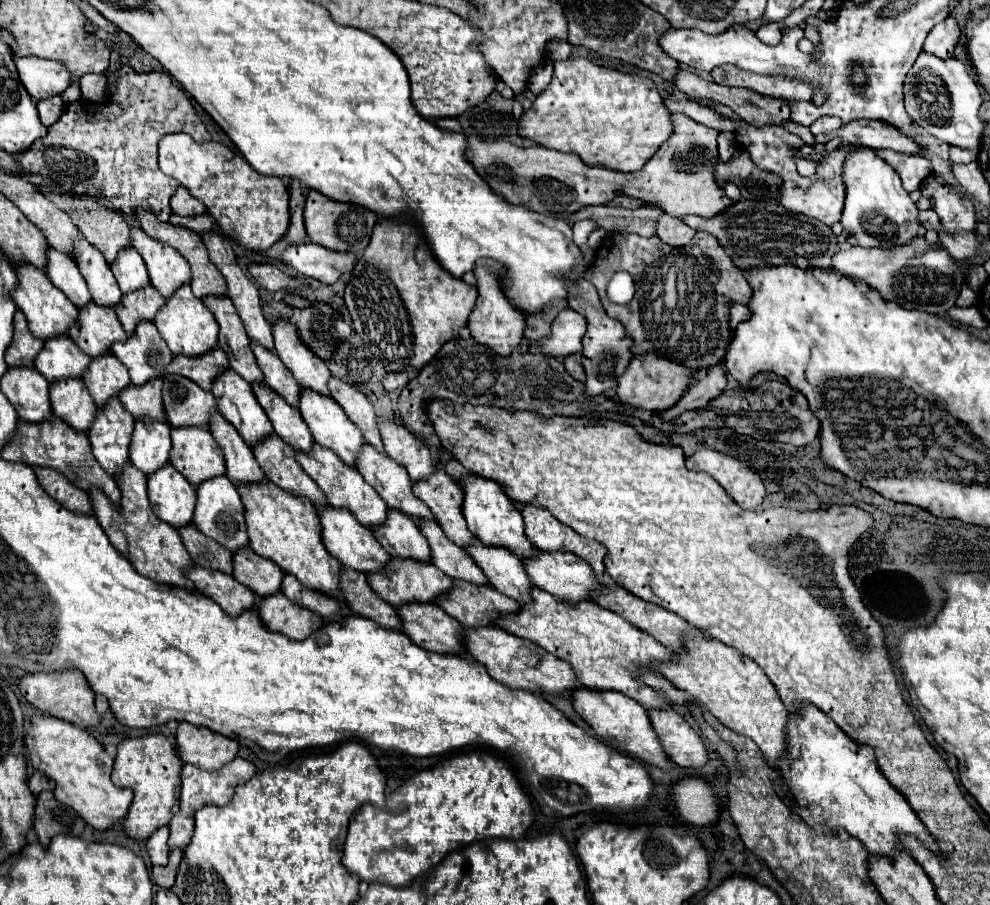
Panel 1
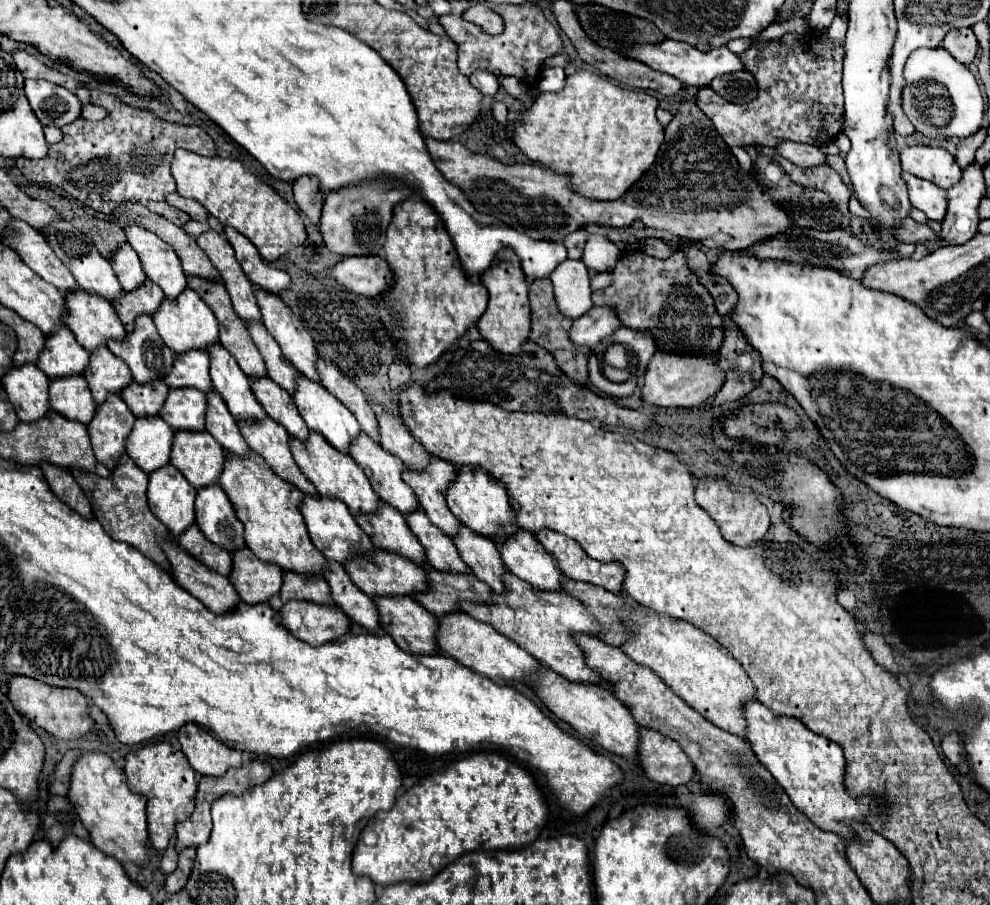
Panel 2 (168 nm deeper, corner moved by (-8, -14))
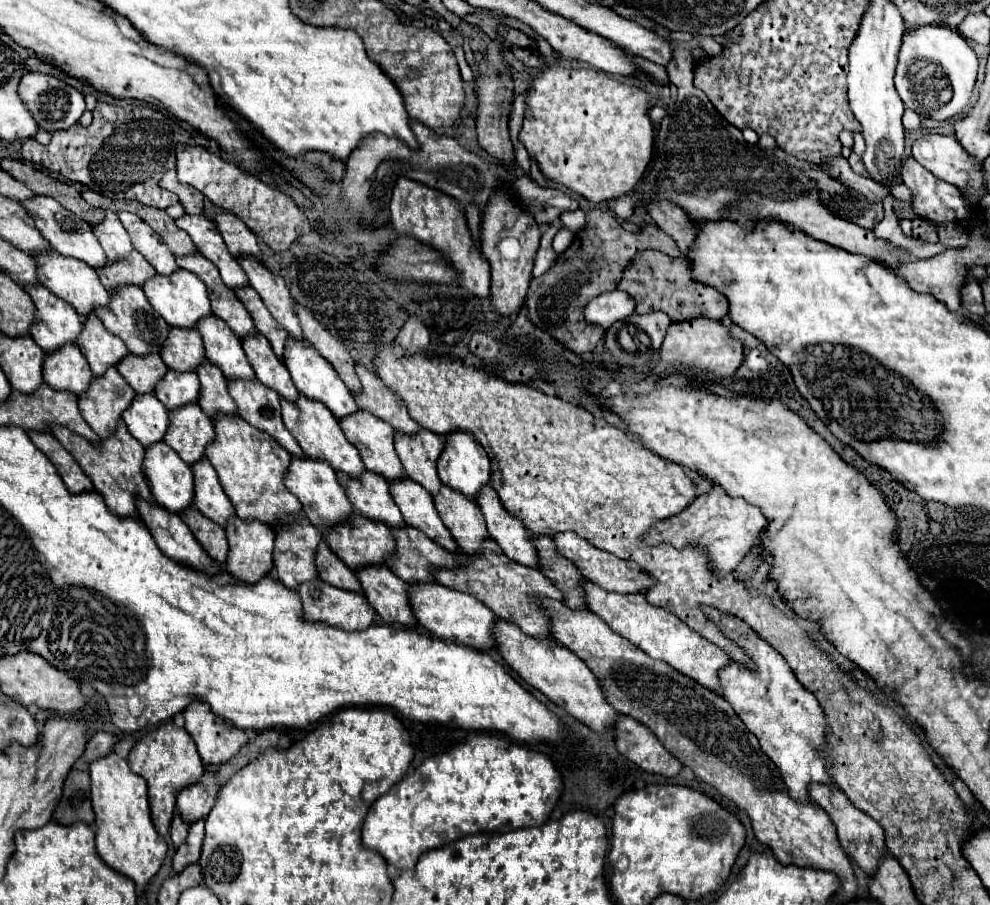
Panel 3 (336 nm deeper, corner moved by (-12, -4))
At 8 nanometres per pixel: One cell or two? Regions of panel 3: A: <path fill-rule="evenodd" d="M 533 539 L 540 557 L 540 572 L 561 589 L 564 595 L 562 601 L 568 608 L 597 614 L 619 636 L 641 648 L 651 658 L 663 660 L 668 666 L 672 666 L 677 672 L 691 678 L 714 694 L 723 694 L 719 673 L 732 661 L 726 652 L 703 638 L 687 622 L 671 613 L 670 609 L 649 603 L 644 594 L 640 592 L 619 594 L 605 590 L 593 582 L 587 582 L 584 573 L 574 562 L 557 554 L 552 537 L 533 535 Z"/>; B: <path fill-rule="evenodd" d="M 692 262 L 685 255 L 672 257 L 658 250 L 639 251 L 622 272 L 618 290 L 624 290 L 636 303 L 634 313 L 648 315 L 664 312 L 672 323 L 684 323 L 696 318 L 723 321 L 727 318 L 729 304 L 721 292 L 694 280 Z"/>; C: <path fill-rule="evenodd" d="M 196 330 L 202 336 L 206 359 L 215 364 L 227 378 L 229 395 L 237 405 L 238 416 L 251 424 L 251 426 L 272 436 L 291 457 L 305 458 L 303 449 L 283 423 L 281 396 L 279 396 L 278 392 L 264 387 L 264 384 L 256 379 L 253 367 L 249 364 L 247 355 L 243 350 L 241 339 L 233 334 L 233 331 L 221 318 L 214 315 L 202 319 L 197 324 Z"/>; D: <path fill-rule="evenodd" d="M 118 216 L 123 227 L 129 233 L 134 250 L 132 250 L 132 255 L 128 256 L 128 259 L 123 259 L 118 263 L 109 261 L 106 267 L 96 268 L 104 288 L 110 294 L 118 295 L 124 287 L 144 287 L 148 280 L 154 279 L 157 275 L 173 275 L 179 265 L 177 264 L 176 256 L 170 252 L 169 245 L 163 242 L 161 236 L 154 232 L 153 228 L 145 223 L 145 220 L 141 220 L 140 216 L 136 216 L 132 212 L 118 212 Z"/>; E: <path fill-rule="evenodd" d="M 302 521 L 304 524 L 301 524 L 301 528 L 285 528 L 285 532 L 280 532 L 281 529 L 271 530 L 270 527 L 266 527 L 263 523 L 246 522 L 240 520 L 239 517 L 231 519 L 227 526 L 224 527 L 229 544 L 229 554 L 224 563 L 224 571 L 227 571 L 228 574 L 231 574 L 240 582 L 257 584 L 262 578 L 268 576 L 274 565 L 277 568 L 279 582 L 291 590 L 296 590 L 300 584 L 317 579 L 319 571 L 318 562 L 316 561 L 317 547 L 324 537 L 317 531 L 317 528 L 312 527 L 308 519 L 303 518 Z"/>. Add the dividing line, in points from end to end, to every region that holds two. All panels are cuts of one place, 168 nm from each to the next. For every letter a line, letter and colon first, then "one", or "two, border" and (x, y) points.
A: two, border (587, 582), (586, 600), (588, 610)
B: one
C: two, border (256, 379), (233, 379), (228, 381)
D: two, border (134, 248), (146, 260), (158, 274)
E: two, border (275, 530), (272, 552), (272, 562), (274, 564)

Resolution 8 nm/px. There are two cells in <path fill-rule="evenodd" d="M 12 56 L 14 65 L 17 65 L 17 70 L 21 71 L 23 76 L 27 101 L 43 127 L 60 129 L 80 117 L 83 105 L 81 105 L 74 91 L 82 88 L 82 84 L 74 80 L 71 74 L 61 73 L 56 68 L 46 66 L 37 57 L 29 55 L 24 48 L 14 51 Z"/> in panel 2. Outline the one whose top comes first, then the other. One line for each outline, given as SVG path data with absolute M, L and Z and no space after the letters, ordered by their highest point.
M24 48L14 51L12 56L14 65L17 65L17 70L21 71L23 79L47 80L58 86L64 86L71 92L82 88L82 84L74 80L71 74L61 73L56 68L46 66L37 57L29 55Z
M24 79L24 92L35 117L43 127L57 127L80 117L83 105L74 92L40 79Z

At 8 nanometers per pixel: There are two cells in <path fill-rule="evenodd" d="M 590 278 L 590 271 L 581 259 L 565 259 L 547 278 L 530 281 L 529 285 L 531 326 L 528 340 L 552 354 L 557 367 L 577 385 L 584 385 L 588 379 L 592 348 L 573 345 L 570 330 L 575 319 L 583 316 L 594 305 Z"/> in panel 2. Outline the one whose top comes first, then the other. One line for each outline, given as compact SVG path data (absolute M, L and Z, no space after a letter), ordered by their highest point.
M565 259L548 276L554 287L554 298L564 316L575 321L592 309L590 271L577 259Z
M549 277L530 281L528 297L531 311L531 326L528 340L532 340L535 344L541 346L541 349L547 350L549 354L552 354L557 363L557 367L559 367L567 377L574 380L577 385L584 385L584 382L588 379L588 363L592 348L573 345L570 339L570 330L574 320L564 316L561 310L558 309L557 301L555 301L554 298L553 283Z

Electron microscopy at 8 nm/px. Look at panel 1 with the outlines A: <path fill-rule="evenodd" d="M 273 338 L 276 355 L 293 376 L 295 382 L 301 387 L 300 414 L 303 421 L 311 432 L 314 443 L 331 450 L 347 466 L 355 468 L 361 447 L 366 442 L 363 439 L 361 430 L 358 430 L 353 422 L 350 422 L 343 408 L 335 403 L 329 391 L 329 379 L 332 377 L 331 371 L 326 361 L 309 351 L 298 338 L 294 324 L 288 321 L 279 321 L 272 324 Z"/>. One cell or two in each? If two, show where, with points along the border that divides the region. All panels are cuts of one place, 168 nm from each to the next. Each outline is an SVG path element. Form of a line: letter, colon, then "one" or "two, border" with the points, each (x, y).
A: two, border (302, 389), (312, 389), (316, 393), (330, 397)

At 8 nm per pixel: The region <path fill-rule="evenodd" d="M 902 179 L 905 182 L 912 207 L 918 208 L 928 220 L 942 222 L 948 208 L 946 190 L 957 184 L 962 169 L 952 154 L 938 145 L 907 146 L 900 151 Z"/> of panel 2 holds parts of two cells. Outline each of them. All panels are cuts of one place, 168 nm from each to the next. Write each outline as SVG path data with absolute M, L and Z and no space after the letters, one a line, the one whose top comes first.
M938 145L907 146L900 151L902 171L934 182L942 190L957 184L962 169L952 154Z
M902 171L902 179L907 186L912 207L921 210L928 220L942 222L948 208L946 190L942 190L934 182L917 178L909 172Z

